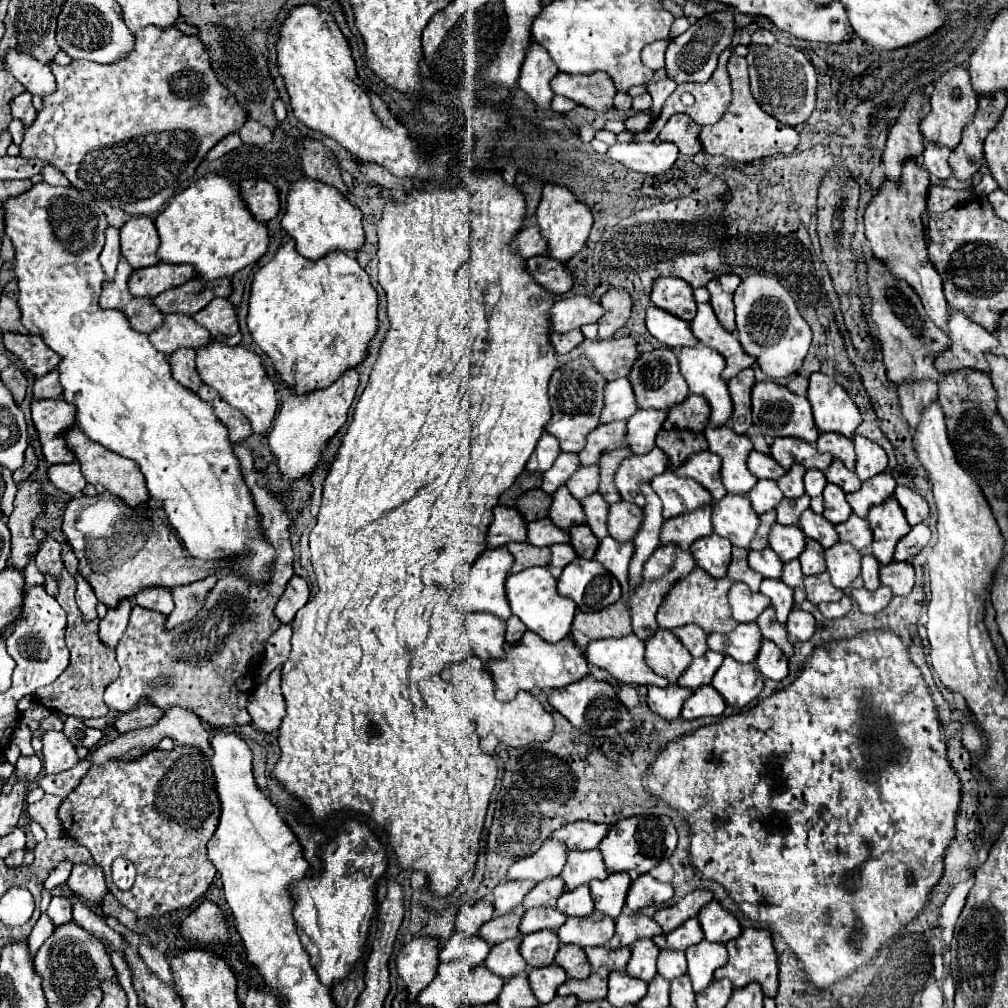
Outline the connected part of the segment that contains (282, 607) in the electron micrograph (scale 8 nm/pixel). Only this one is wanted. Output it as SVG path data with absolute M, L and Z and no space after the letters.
M294 574L290 578L284 594L280 596L276 608L274 608L276 616L280 618L280 622L284 622L284 624L286 622L292 622L294 616L296 616L296 612L308 602L308 594L310 594L310 590L308 590L306 580Z

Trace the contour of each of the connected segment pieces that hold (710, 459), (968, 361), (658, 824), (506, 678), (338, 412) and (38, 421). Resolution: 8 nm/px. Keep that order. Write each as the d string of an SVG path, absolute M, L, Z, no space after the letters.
M702 450L698 454L692 454L678 470L678 476L686 476L686 478L694 478L696 482L700 482L714 500L720 500L726 496L726 488L720 480L720 464L722 460L712 454L710 450Z
M962 310L948 312L948 338L952 340L950 350L938 354L934 366L938 372L948 372L954 368L976 368L988 372L988 362L984 358L986 352L998 346L998 340L992 332L970 322Z
M632 816L628 820L620 820L610 828L606 838L600 842L598 850L602 852L604 866L610 874L614 872L636 872L646 874L664 858L670 858L678 842L676 828L668 816Z
M526 632L522 636L522 642L518 644L506 644L506 658L498 662L488 664L488 672L492 674L494 686L496 686L496 698L502 702L512 700L520 690L534 690L534 688L564 688L568 684L578 682L588 674L588 662L582 654L582 650L574 644L572 638L564 638L556 644L544 642L538 634Z
M358 368L348 370L342 374L332 386L326 390L314 390L310 394L294 394L292 386L286 386L286 382L276 376L276 382L280 386L280 396L282 396L282 406L280 412L274 420L272 432L268 436L270 450L278 460L278 468L286 480L296 480L306 472L312 472L314 466L320 460L320 450L322 446L338 432L338 428L346 422L348 408L356 396L358 388Z
M34 400L30 404L30 410L44 460L48 464L72 462L74 456L62 442L60 434L74 422L74 406L64 400Z

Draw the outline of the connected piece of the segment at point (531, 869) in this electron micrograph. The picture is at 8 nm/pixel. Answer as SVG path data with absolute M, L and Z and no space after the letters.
M548 838L540 850L508 868L506 880L532 880L542 882L546 878L558 876L566 864L566 846L562 842Z

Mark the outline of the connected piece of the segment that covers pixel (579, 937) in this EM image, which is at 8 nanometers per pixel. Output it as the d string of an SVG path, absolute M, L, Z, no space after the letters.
M592 912L586 918L568 918L556 934L560 944L576 944L580 948L606 946L614 936L614 920Z

